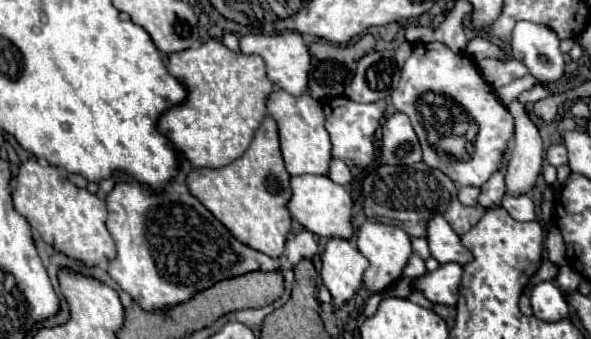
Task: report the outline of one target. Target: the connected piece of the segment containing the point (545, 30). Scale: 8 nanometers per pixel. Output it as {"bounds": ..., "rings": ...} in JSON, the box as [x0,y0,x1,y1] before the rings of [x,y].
{"bounds":[511,21,565,83],"rings":[[[519,21],[511,35],[511,51],[527,65],[531,75],[543,83],[559,81],[565,73],[565,59],[559,51],[559,37],[553,29],[531,21]]]}

